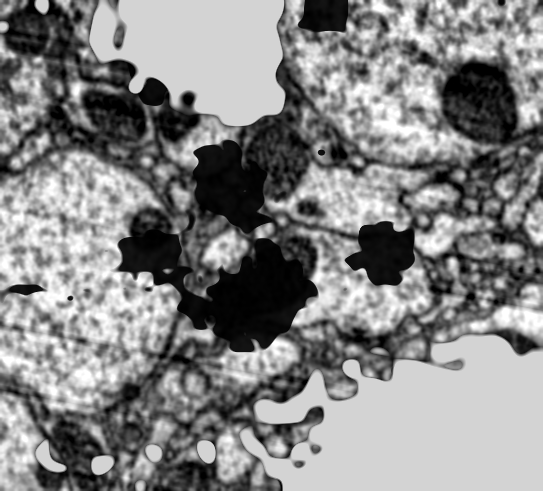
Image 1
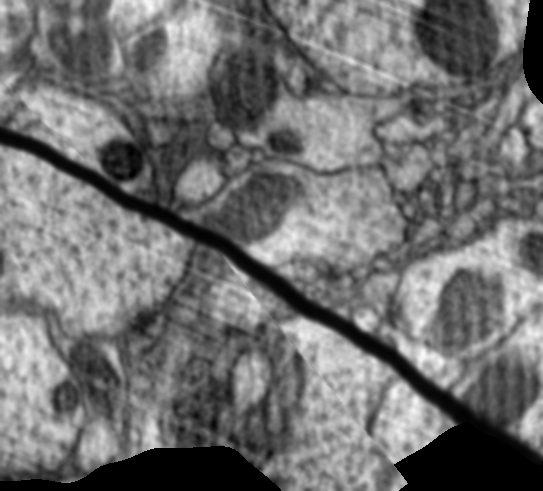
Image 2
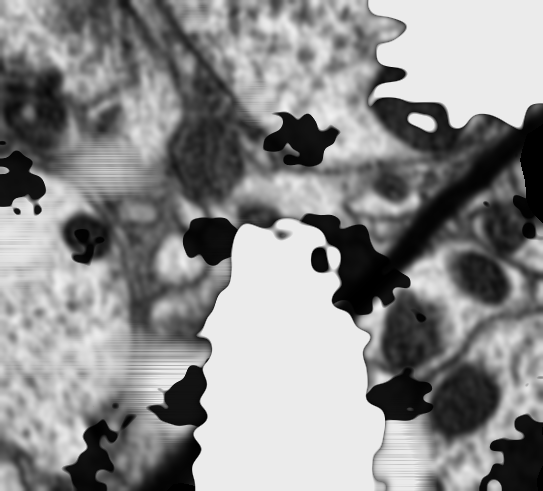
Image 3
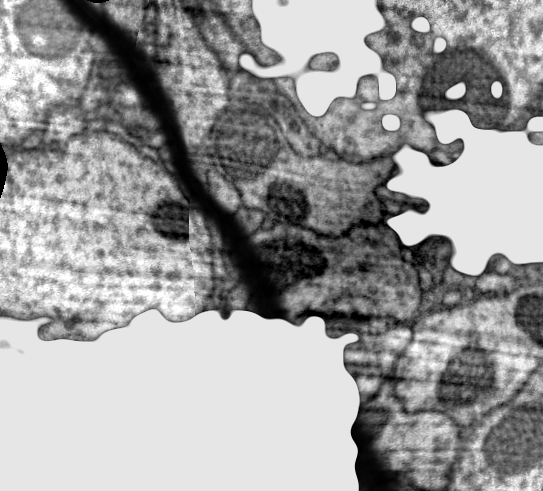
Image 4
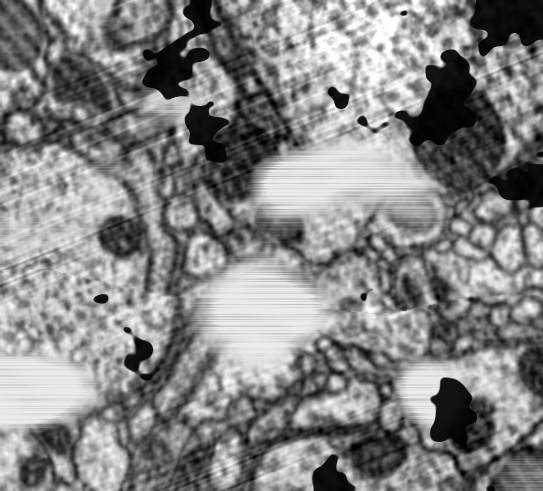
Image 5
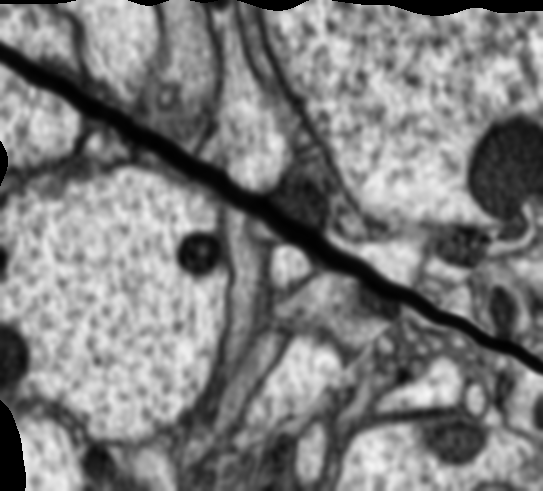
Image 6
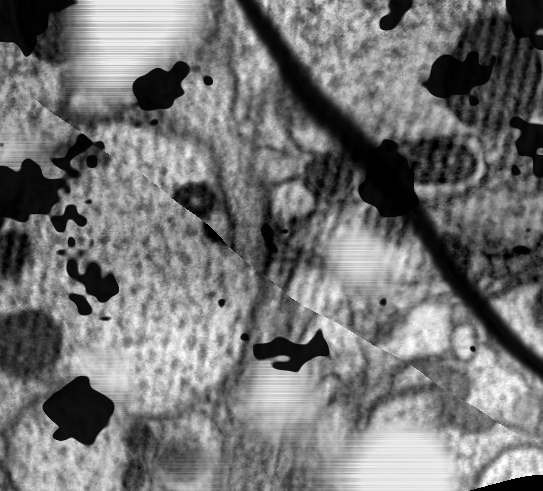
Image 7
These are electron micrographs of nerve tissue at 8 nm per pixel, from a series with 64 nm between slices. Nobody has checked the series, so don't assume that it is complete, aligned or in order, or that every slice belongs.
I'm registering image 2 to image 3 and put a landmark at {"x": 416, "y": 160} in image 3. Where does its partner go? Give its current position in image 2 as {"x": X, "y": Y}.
{"x": 446, "y": 84}

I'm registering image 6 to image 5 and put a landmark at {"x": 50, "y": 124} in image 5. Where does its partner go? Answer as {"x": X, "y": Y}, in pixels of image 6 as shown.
{"x": 124, "y": 147}

